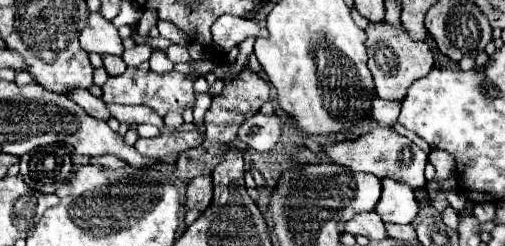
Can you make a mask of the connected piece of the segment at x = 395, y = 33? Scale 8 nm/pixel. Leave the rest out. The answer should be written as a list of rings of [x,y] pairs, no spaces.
[[[387,22],[367,26],[367,52],[369,70],[375,78],[375,90],[381,100],[401,102],[407,88],[429,74],[433,68],[433,54],[425,42],[413,42],[405,28],[393,28]]]

